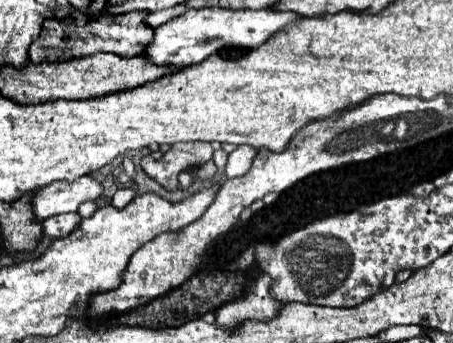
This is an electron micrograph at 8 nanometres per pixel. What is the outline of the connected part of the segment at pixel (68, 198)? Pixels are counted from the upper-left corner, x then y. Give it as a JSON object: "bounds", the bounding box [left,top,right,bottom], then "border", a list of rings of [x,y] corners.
{"bounds":[33,176,103,220],"border":[[[81,176],[77,182],[53,182],[33,196],[33,210],[37,220],[63,212],[77,212],[79,204],[101,200],[103,192],[103,184],[93,176]]]}

